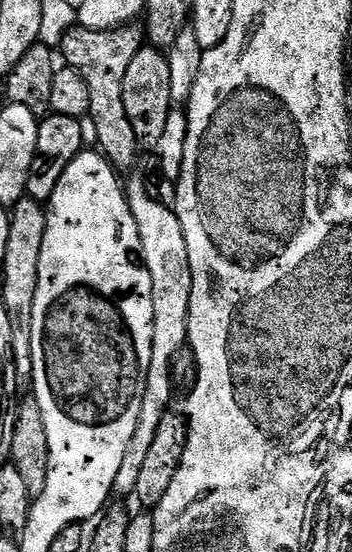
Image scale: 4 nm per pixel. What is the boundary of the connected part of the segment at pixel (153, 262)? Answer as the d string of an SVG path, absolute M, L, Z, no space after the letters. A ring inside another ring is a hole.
M138 179L125 186L126 202L130 204L132 215L140 235L140 254L152 275L152 363L148 363L148 383L144 387L144 403L140 403L140 419L136 419L136 431L124 459L120 462L120 472L116 475L114 493L133 494L136 479L140 475L140 466L148 447L152 447L152 438L160 431L160 419L164 419L171 408L170 396L174 393L174 377L170 368L177 355L188 341L188 323L190 322L190 300L192 299L192 271L188 267L188 243L184 243L184 227L169 204L162 205L159 199L152 198L145 190L145 180Z

